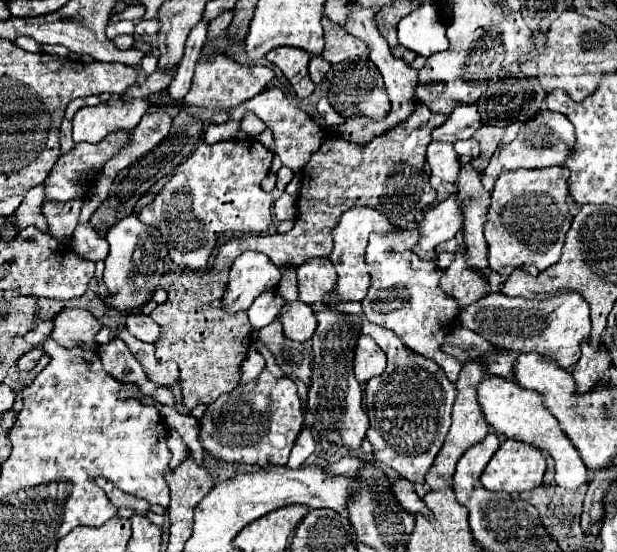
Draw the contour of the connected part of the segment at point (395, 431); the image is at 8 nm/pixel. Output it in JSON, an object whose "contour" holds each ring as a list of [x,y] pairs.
{"contour":[[[335,296],[331,304],[347,314],[359,316],[363,322],[363,332],[371,336],[387,356],[385,372],[371,378],[365,386],[365,404],[371,420],[367,440],[373,446],[373,456],[393,468],[401,478],[413,484],[425,482],[425,474],[441,450],[451,426],[451,408],[457,394],[455,384],[445,378],[445,372],[441,372],[433,360],[409,350],[391,330],[371,324],[365,318],[359,302],[345,302]]]}

